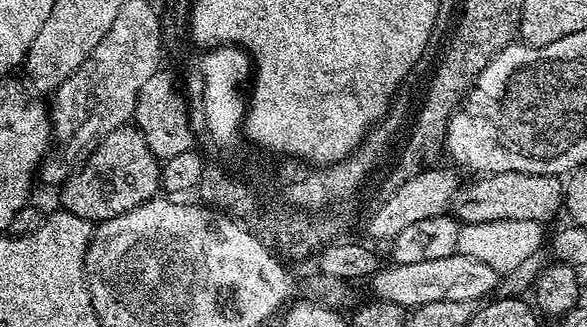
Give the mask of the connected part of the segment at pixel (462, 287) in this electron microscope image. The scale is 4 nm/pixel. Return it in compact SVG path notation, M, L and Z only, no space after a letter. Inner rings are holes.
M458 251L453 255L445 255L445 259L428 259L426 263L404 265L391 263L388 266L388 269L387 266L380 267L369 278L369 285L378 300L392 301L407 311L416 309L418 305L442 301L479 303L490 298L501 285L501 274L497 270L489 267L487 263L480 263L478 259L469 259L469 255L461 255Z

